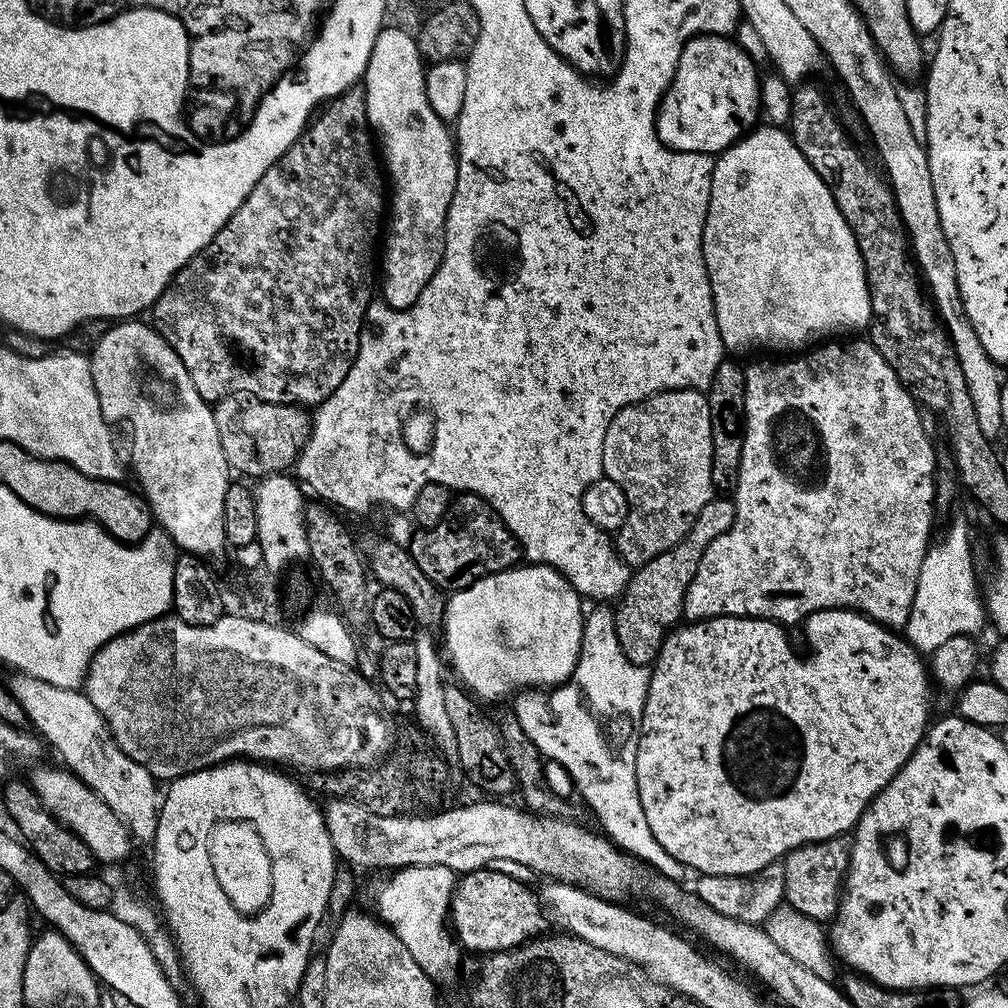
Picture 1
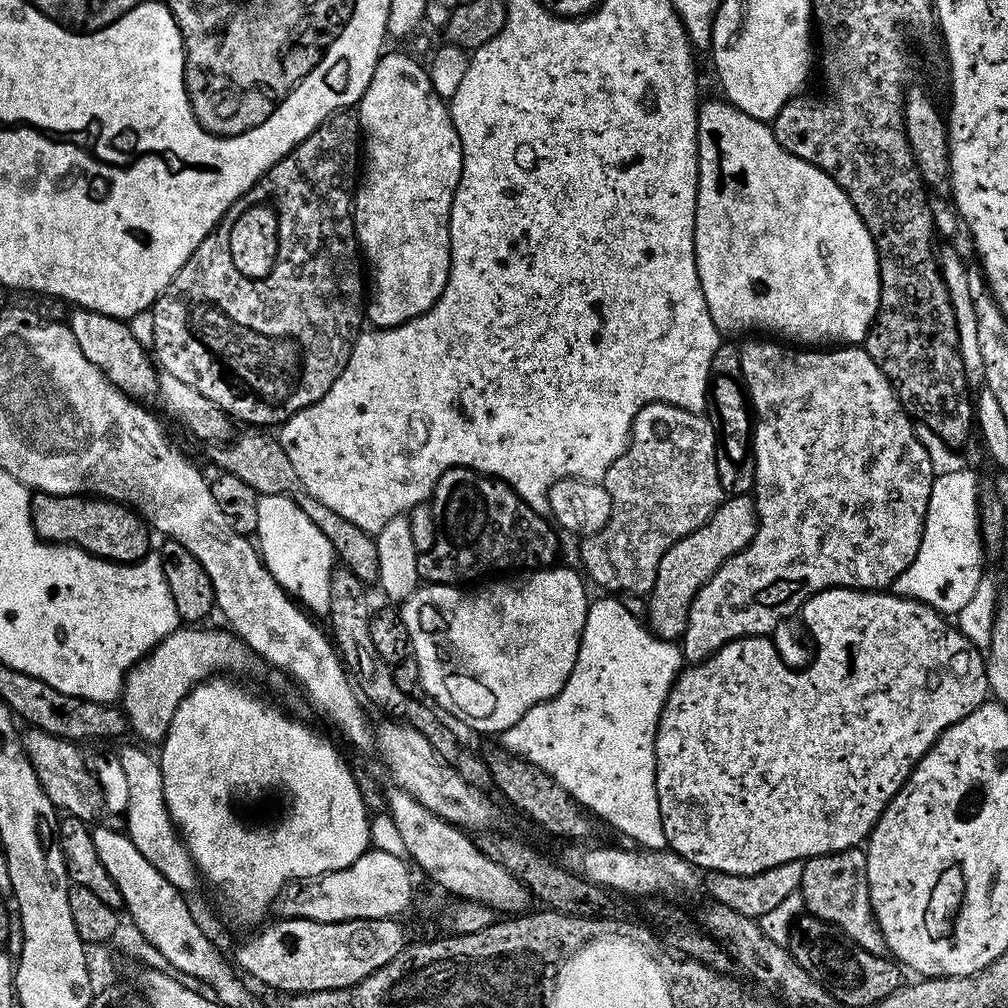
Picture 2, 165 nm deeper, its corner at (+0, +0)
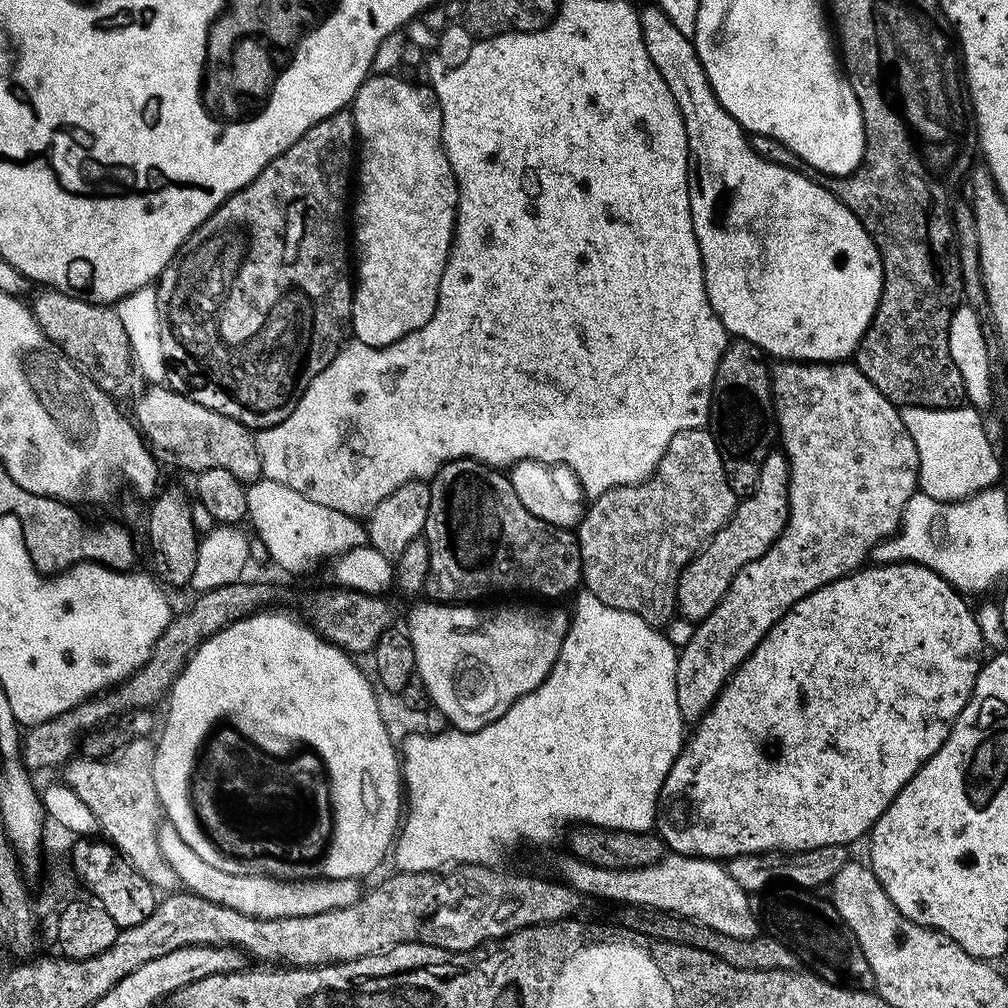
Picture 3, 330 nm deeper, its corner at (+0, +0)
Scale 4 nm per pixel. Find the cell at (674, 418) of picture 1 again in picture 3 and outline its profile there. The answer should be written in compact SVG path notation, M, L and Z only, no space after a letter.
M707 427L682 430L666 446L664 457L656 471L638 484L618 486L603 492L587 505L585 514L575 529L582 558L582 584L587 591L614 606L614 610L626 610L638 614L648 624L663 629L676 611L676 591L682 570L708 539L732 516L738 503L738 494L726 478L716 440Z

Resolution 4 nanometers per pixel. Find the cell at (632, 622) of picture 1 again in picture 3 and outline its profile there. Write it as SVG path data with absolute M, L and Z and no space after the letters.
M780 450L769 452L766 462L762 462L756 487L737 503L724 526L708 539L707 544L682 570L676 591L676 611L681 617L693 622L705 620L714 610L714 606L722 602L726 590L730 590L734 574L738 574L738 570L742 570L746 562L762 558L762 554L766 554L766 550L774 546L788 524L789 486L790 466L787 456Z

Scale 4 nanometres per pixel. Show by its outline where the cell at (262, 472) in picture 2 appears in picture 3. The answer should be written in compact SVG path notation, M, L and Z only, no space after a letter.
M148 387L135 397L137 400L134 423L148 446L161 457L166 456L178 467L192 472L191 474L199 474L211 468L221 468L230 470L234 478L245 482L261 479L256 441L245 424L234 418L226 418L226 414L218 414L218 410L198 406L198 402L183 396L173 388Z

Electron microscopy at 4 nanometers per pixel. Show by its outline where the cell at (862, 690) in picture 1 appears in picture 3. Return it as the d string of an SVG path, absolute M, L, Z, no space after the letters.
M907 562L861 567L848 576L838 578L829 584L823 584L818 590L814 590L809 596L802 598L765 634L762 642L758 642L756 649L740 663L738 670L729 678L728 685L720 691L718 698L710 706L707 714L700 720L695 721L693 728L696 729L693 730L692 737L689 740L687 737L683 741L680 753L676 756L674 766L670 766L670 774L666 774L666 782L662 782L660 798L656 801L656 822L654 828L660 839L677 856L701 856L703 860L718 860L721 862L733 860L735 856L803 854L805 852L813 852L814 849L821 848L822 846L838 846L839 844L852 846L855 840L862 839L861 841L863 841L871 833L872 827L878 822L878 818L882 818L884 811L890 807L896 795L906 786L906 782L910 782L910 778L914 778L917 770L940 749L942 742L946 742L946 738L952 732L952 727L958 718L958 714L962 714L962 710L974 690L976 676L980 673L982 667L982 655L980 656L980 651L984 648L984 636L980 633L980 624L976 621L976 616L972 613L971 606L964 600L967 600L965 593L959 592L950 582L946 582L946 578L934 574L934 570L930 570L921 564L910 564Z

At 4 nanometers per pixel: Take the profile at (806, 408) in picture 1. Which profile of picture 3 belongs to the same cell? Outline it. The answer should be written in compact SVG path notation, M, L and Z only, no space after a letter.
M780 362L771 369L771 374L772 406L776 409L778 444L784 455L787 456L790 466L788 524L774 542L774 546L770 546L770 550L766 550L766 554L762 554L762 558L754 558L754 562L746 562L746 566L742 566L742 570L738 570L738 574L734 574L734 582L730 582L730 590L726 590L722 602L718 602L718 606L714 606L714 610L705 620L701 620L695 625L690 642L687 642L684 648L679 649L676 658L676 697L678 698L680 719L684 722L688 722L688 720L689 722L698 721L707 714L720 691L728 685L729 678L738 670L740 663L756 649L758 642L762 642L765 634L796 603L809 596L814 590L818 590L823 584L829 584L857 571L871 557L874 546L878 546L884 540L889 540L900 529L900 519L904 513L906 502L910 502L910 498L918 490L918 452L914 450L914 440L910 438L910 434L902 422L900 408L890 403L878 390L878 386L874 386L874 382L870 382L870 378L866 378L866 374L862 374L862 370L856 368L855 363Z

